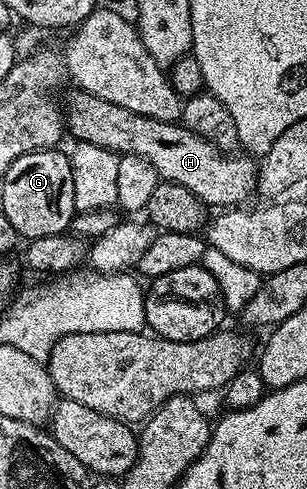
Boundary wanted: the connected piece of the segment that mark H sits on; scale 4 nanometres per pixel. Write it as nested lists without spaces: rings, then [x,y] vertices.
[[[73,89],[65,104],[65,120],[68,134],[72,134],[76,142],[99,145],[101,148],[111,149],[117,154],[138,155],[151,165],[155,165],[158,176],[166,183],[183,185],[183,189],[191,189],[195,197],[199,197],[202,203],[213,209],[233,209],[248,197],[252,191],[258,190],[257,168],[258,160],[248,153],[226,153],[210,140],[199,137],[193,131],[182,127],[180,122],[159,121],[151,117],[143,117],[139,113],[132,113],[129,109],[104,101],[101,97],[95,97],[80,89]]]

